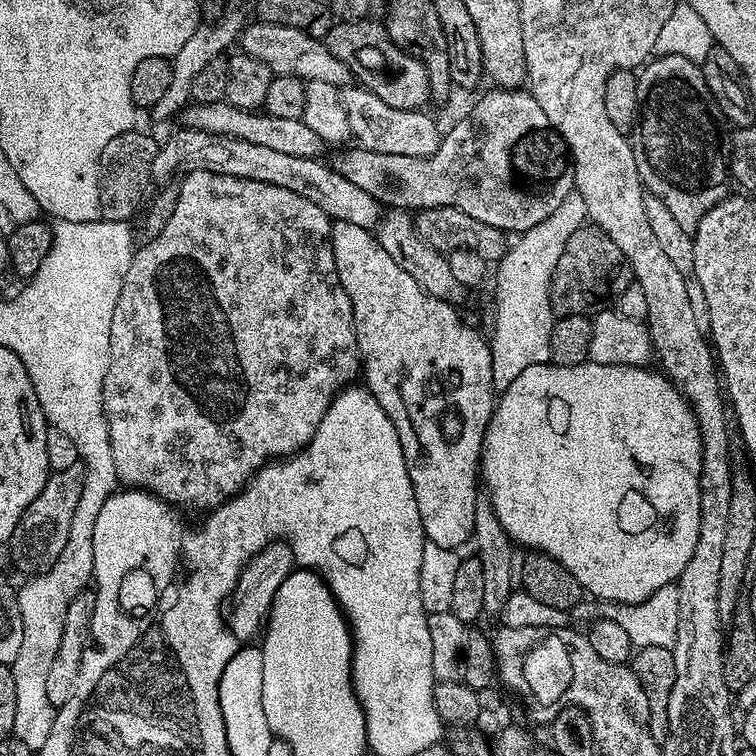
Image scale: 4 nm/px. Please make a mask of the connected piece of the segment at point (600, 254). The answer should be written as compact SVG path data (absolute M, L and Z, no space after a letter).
M585 226L570 234L570 242L566 242L566 250L562 258L558 258L558 266L552 275L550 286L550 302L553 313L562 316L588 316L601 307L604 295L611 290L612 284L621 289L634 282L630 262L618 250L614 238L595 226Z

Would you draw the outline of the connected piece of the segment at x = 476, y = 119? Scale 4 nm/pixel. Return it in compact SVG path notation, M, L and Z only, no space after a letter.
M493 87L492 92L488 92L472 109L469 110L468 116L464 116L452 129L445 131L440 137L440 145L433 156L423 156L422 158L406 158L406 154L378 154L374 150L366 150L359 146L345 147L343 150L336 150L330 159L330 167L332 171L342 174L342 178L346 178L346 182L354 182L354 186L358 186L358 190L366 190L366 194L373 196L375 200L379 200L381 205L387 206L392 210L419 210L421 208L461 208L466 214L470 214L470 218L478 218L478 222L486 222L486 226L494 226L502 230L506 234L519 234L530 230L530 226L538 226L538 222L546 222L546 218L550 218L550 214L554 214L554 210L558 210L560 205L566 198L566 194L574 191L576 186L576 175L574 174L574 166L572 165L572 154L568 151L568 144L560 137L559 134L552 129L550 118L546 118L542 106L538 106L538 102L527 90L513 90L511 88Z

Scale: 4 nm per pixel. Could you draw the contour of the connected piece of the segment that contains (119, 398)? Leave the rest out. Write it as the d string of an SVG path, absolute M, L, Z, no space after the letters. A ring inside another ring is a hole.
M189 172L179 181L179 185L178 206L174 206L170 222L166 222L162 234L151 237L144 242L148 244L141 248L139 245L133 251L130 270L124 272L122 294L116 296L114 318L108 320L108 369L100 382L101 409L106 414L108 448L114 453L114 470L121 485L132 490L153 492L180 510L211 510L228 503L265 464L308 447L332 400L342 388L357 379L362 361L360 354L354 354L354 350L358 350L358 342L356 331L350 328L350 322L354 322L354 314L350 314L352 303L346 302L350 300L350 294L346 294L338 278L331 242L333 221L326 213L318 210L314 202L302 198L302 194L294 194L294 190L282 190L282 186L270 186L266 182L226 174ZM310 322L316 322L320 328L318 332L324 334L322 352L306 352L302 346Z

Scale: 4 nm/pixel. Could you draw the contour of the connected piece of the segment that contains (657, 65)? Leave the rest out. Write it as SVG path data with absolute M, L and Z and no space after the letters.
M686 58L649 59L636 81L638 115L630 143L640 182L651 195L662 198L682 230L695 233L698 222L730 192L724 114L707 88L701 65Z

